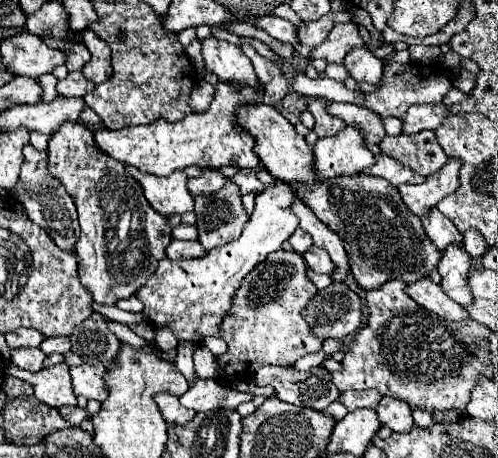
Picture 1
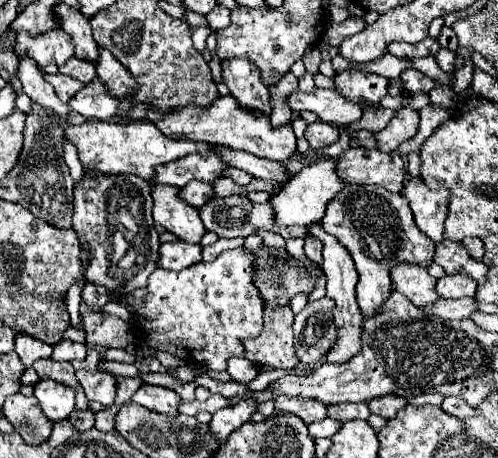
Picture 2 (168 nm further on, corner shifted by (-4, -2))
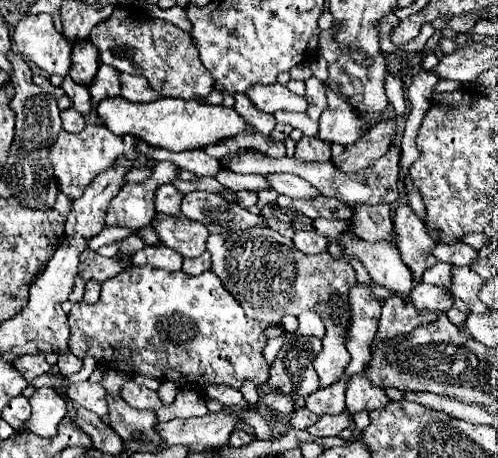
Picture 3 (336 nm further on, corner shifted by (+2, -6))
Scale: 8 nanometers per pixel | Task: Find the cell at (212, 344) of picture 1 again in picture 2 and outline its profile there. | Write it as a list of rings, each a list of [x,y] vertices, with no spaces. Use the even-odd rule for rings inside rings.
[[[232,357],[228,361],[228,373],[234,381],[238,383],[246,383],[252,381],[258,375],[258,369],[254,367],[254,363],[250,363],[248,359],[240,359],[240,357]]]

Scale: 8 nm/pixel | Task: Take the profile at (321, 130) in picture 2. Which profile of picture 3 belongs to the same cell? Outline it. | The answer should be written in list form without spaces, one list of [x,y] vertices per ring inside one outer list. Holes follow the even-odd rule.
[[[304,135],[296,145],[296,157],[302,161],[328,161],[332,157],[330,143]]]

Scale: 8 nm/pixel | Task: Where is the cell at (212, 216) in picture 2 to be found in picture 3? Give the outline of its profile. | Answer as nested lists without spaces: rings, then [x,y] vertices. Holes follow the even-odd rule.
[[[192,191],[184,195],[182,215],[192,221],[200,221],[208,227],[210,233],[230,233],[234,229],[250,229],[250,227],[268,227],[268,223],[240,205],[228,203],[220,193],[210,191]]]

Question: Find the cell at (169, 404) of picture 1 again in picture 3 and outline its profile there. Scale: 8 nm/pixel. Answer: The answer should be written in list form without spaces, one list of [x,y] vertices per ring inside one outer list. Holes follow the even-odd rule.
[[[126,381],[122,385],[122,399],[134,407],[134,409],[146,409],[146,411],[158,411],[162,407],[162,401],[158,397],[156,391],[144,387],[144,385],[138,385],[136,381]]]

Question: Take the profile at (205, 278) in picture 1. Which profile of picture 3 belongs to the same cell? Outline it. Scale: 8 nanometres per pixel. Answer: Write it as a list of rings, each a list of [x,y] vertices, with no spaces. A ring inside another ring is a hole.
[[[132,267],[120,271],[116,277],[102,285],[102,293],[96,305],[76,303],[68,313],[72,335],[68,341],[70,351],[76,357],[90,353],[98,365],[108,369],[120,369],[124,373],[150,375],[160,381],[174,381],[179,390],[204,391],[208,385],[230,385],[240,389],[244,379],[252,379],[256,387],[264,387],[268,381],[268,365],[262,357],[266,345],[264,329],[269,324],[246,317],[240,303],[228,295],[222,281],[208,269],[202,275],[186,275],[184,271],[160,271],[150,267]]]

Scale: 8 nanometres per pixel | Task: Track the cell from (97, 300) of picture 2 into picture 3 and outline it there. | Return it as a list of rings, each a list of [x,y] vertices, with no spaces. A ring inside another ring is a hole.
[[[86,251],[84,269],[80,269],[80,277],[82,277],[84,281],[96,279],[98,283],[104,283],[104,281],[108,281],[112,275],[118,275],[120,271],[122,271],[122,267],[120,267],[118,261],[108,259],[108,257],[102,257],[102,255],[98,255],[96,251]]]

